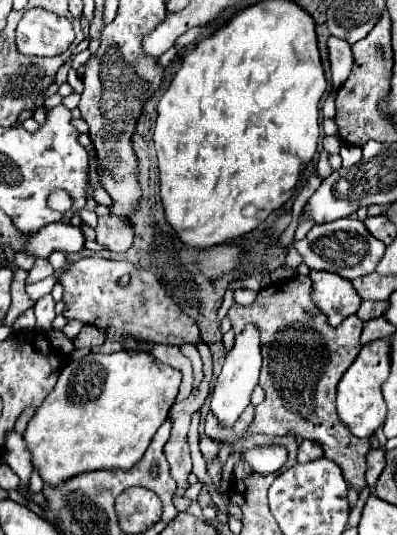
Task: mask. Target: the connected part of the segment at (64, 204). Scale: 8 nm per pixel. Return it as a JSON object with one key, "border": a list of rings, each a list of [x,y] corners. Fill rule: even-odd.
{"border":[[[56,190],[48,198],[48,206],[56,212],[68,212],[72,208],[72,198],[64,190]]]}

